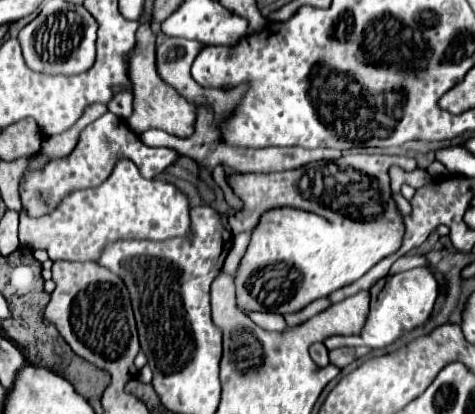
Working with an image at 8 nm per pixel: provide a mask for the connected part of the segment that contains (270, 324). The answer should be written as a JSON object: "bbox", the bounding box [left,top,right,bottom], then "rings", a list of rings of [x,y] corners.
{"bbox":[248,311,286,331],"rings":[[[248,311],[248,315],[256,325],[260,325],[266,331],[284,331],[286,329],[286,321],[278,313],[252,313],[252,311]]]}

